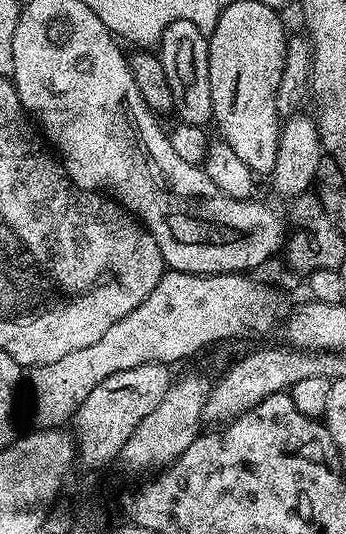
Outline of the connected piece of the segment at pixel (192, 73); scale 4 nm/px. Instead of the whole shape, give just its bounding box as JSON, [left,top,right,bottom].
[157,20,212,127]

